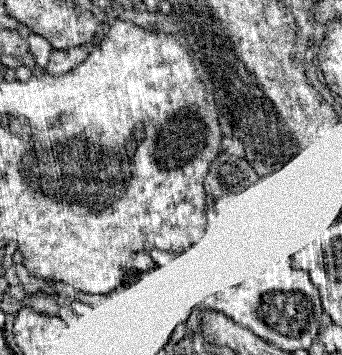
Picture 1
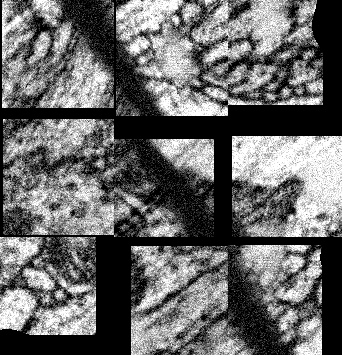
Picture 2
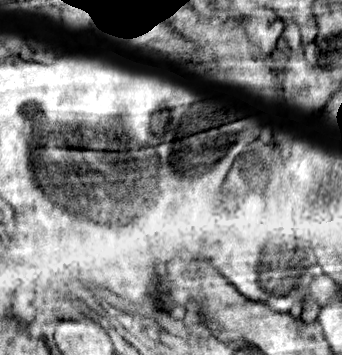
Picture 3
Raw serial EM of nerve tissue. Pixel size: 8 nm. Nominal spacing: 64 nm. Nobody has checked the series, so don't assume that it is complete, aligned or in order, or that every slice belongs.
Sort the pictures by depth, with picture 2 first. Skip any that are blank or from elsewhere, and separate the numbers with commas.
2, 3, 1

